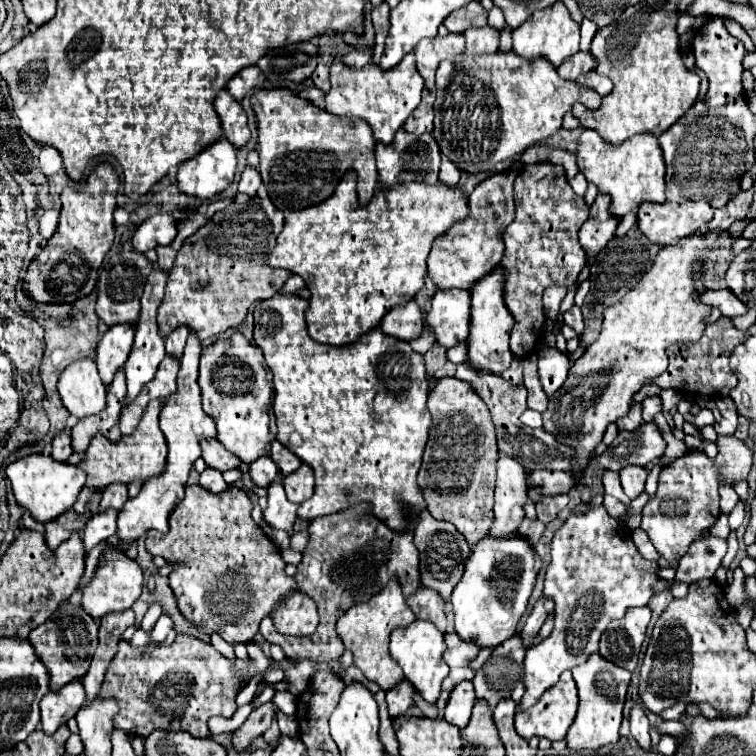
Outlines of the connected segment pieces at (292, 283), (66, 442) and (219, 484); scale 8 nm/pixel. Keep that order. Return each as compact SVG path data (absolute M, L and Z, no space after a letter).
M293 275L286 281L281 292L295 293L295 291L301 291L301 289L305 289L305 281L303 281L303 277L299 277L299 275Z
M61 431L59 435L55 435L53 439L53 451L51 457L55 457L57 461L67 461L67 457L73 453L71 447L71 435L67 431Z
M205 467L205 471L201 473L201 479L199 483L207 489L207 491L213 491L213 493L219 493L223 489L227 489L227 483L223 479L223 473L213 469L213 467Z

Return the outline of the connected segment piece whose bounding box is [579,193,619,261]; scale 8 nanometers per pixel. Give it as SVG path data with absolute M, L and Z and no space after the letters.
M599 193L591 205L589 219L583 223L579 231L579 243L585 247L587 259L591 261L609 243L619 225L619 219L609 209L609 201L611 201L609 195Z

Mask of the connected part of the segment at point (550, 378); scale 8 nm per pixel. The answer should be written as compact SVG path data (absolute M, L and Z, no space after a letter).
M549 347L539 353L539 375L541 375L541 385L543 391L553 397L555 391L565 383L567 373L569 373L569 355Z

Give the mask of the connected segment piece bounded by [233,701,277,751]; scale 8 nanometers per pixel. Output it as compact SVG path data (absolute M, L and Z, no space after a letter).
M273 701L257 707L257 709L253 709L253 713L247 717L247 721L233 735L235 749L237 751L247 751L249 743L255 737L263 735L271 727L271 719L275 717L275 713L277 713L277 705Z

